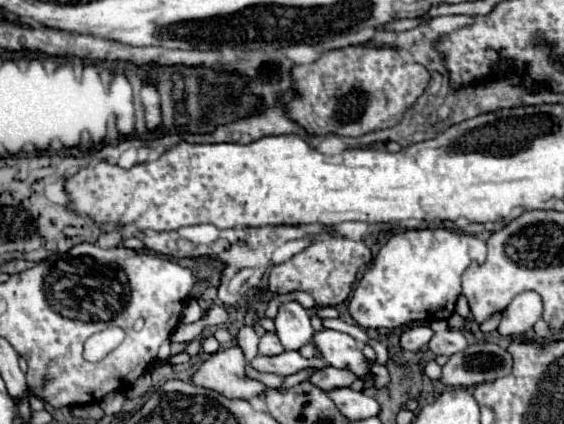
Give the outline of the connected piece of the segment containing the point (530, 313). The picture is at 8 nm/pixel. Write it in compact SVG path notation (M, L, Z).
M533 291L517 295L513 303L501 313L501 323L497 327L503 337L525 337L535 321L541 317L541 297Z

